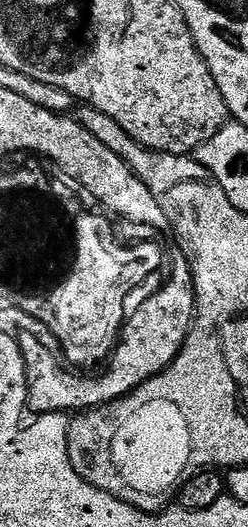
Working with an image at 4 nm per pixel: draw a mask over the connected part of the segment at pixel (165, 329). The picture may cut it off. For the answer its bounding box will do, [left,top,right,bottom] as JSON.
[20,251,197,415]

